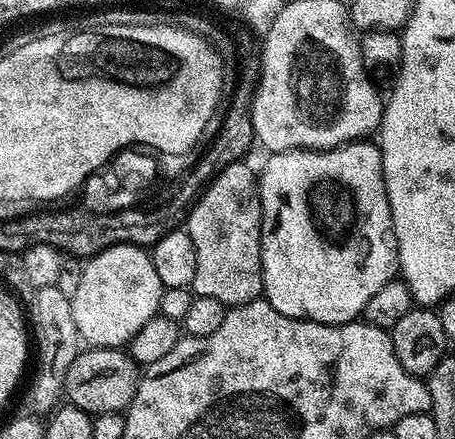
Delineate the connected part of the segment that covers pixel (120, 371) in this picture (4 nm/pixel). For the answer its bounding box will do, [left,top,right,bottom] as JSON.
[63,347,140,415]

